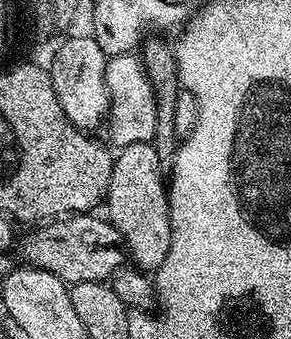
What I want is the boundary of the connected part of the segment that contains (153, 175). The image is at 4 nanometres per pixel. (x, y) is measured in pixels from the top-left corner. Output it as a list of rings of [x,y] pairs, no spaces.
[[[152,142],[127,144],[116,151],[104,205],[109,206],[107,221],[123,236],[132,265],[146,272],[159,269],[171,248],[171,220],[167,174],[160,168],[159,155]]]

